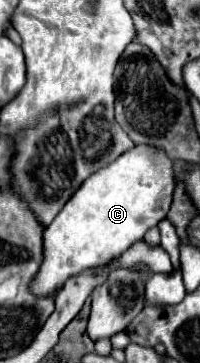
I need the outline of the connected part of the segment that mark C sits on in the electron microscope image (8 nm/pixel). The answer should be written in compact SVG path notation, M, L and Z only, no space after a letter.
M135 146L107 168L91 174L61 210L59 218L45 228L43 262L31 280L31 294L57 296L71 276L109 264L133 242L143 240L145 232L169 212L171 184L175 188L171 158L151 146Z

